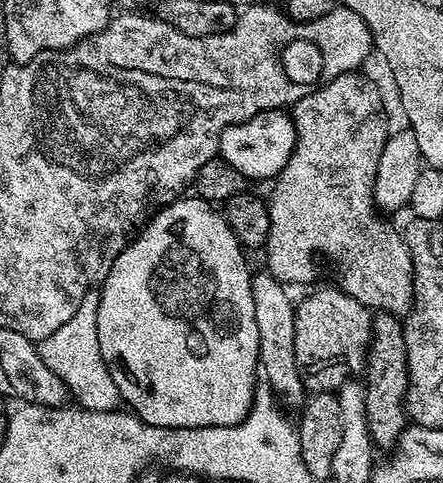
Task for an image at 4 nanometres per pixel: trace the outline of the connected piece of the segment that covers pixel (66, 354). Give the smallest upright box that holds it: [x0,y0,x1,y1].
[38,288,123,412]

